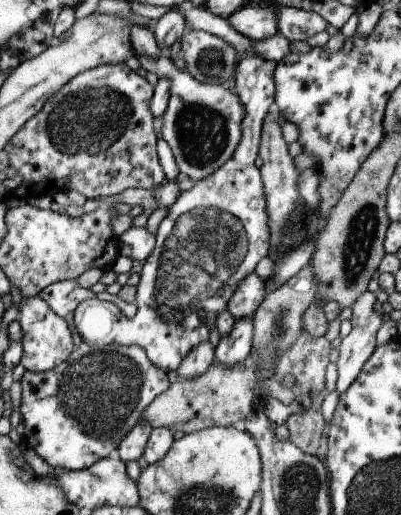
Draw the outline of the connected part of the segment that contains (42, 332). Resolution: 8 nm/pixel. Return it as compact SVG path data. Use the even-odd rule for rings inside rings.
M38 294L31 297L22 297L18 304L19 320L22 333L20 344L22 354L20 363L25 370L30 372L44 373L53 369L57 364L64 362L67 356L73 351L70 329L65 320L62 320L51 308L40 298Z

